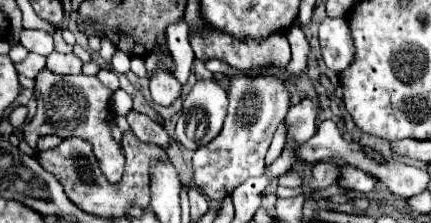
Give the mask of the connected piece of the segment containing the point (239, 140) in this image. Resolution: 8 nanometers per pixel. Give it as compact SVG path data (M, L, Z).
M234 75L228 81L228 115L224 121L222 133L212 139L208 145L196 149L192 167L194 167L194 185L202 189L210 199L224 199L234 187L242 185L248 177L262 175L264 157L270 147L270 141L284 121L290 107L290 91L276 77L244 77Z

